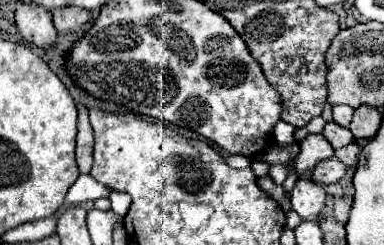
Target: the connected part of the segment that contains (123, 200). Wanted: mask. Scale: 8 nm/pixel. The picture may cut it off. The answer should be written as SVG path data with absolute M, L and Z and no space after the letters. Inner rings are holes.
M111 191L109 199L111 199L111 209L113 209L119 217L125 217L125 215L127 215L127 211L129 211L129 205L131 205L131 197L129 197L127 193Z

